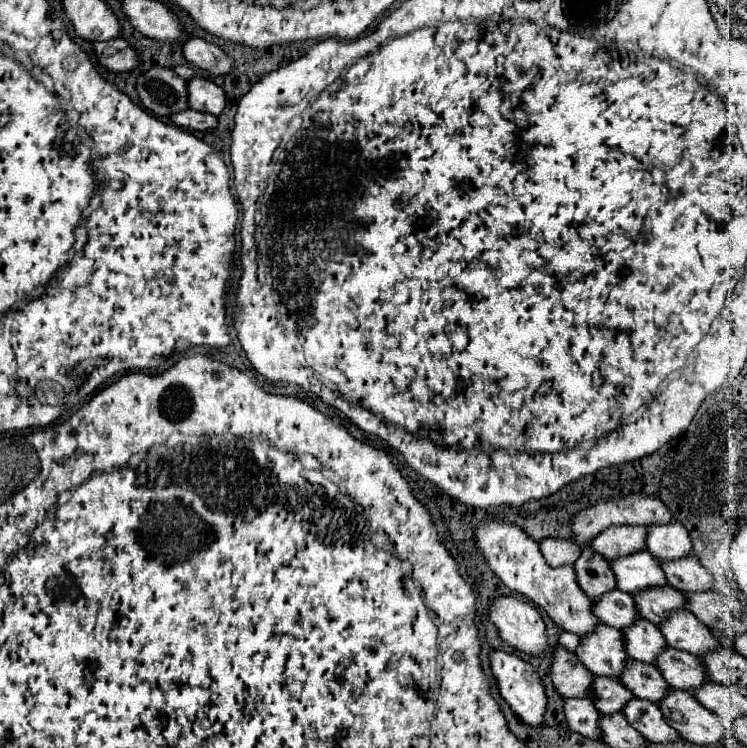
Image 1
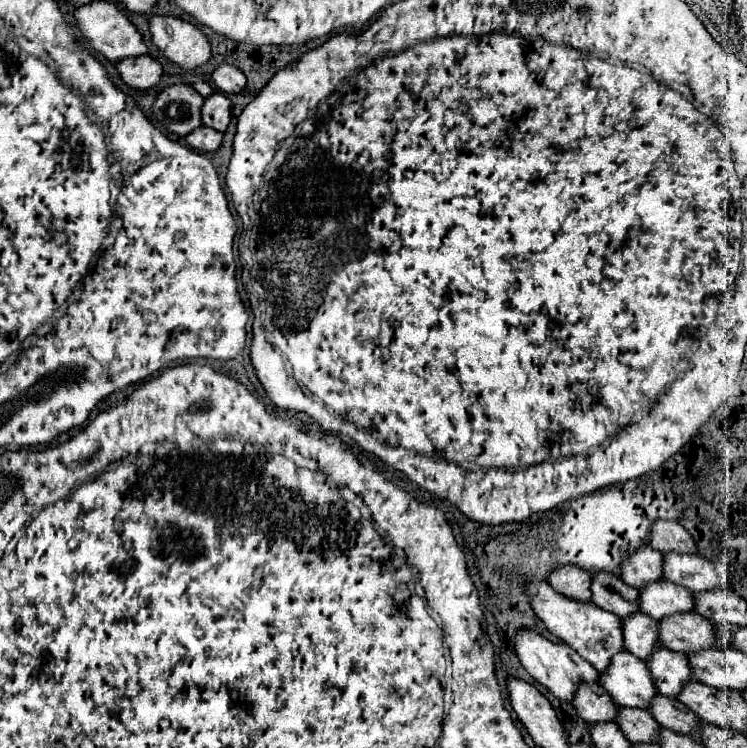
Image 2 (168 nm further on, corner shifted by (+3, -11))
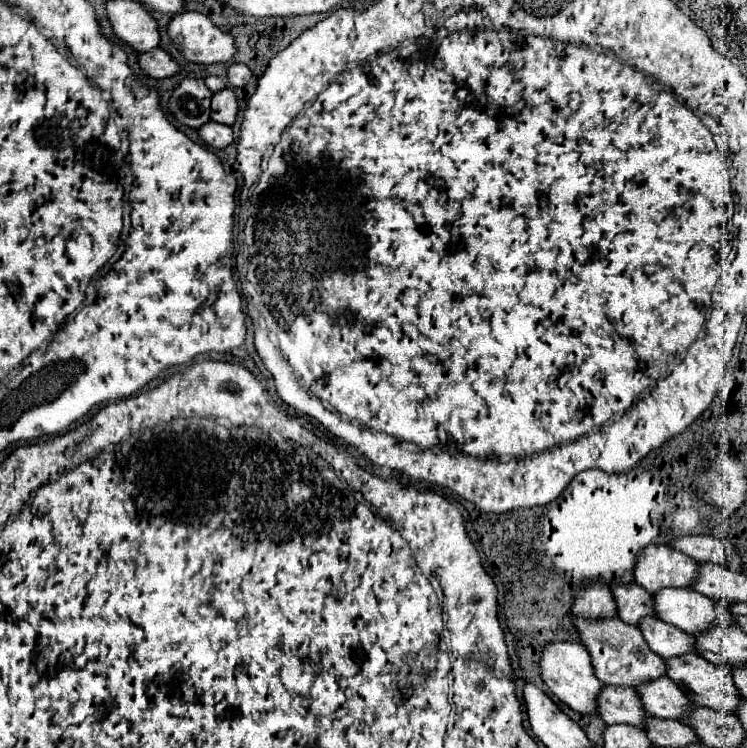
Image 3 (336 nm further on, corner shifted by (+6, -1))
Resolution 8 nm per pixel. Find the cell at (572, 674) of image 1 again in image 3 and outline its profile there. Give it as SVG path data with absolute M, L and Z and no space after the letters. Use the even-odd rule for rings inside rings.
M603 685L597 695L597 715L607 723L627 723L635 727L645 725L645 711L633 687Z

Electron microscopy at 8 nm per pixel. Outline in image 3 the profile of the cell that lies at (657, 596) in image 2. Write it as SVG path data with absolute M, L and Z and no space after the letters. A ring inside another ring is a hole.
M665 587L653 595L655 615L685 633L697 633L711 625L719 625L715 603L697 593L693 587L673 589Z

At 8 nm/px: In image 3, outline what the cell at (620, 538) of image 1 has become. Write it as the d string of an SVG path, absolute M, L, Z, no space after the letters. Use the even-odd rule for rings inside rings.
M649 545L637 555L635 581L649 593L661 587L685 587L691 585L697 575L697 561L677 553L669 545Z

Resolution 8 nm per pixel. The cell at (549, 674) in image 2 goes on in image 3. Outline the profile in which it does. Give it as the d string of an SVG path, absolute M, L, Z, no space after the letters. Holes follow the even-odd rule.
M553 641L545 645L539 659L539 671L543 683L551 689L551 693L565 705L569 705L577 713L595 713L595 697L603 683L595 677L589 653L581 643L567 643L567 641Z

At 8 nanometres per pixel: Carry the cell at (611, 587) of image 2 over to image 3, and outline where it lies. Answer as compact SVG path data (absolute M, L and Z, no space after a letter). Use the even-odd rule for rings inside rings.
M609 585L609 589L615 597L619 617L625 623L637 625L641 617L653 615L653 595L645 593L641 585Z

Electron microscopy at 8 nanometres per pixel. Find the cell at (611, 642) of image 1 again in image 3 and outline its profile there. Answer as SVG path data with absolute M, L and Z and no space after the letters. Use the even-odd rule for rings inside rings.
M659 677L657 681L649 681L649 685L637 687L637 695L641 697L641 705L647 715L661 719L683 721L683 717L693 707L691 699L669 677Z

